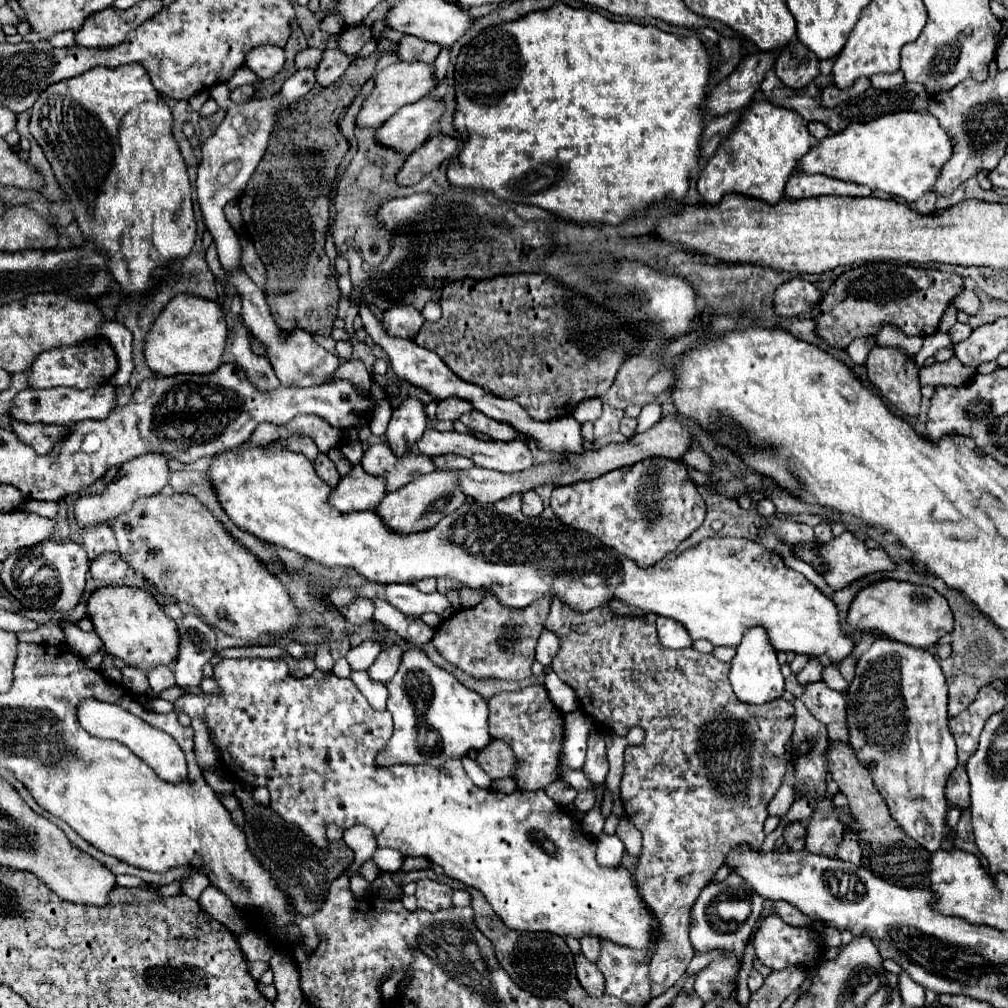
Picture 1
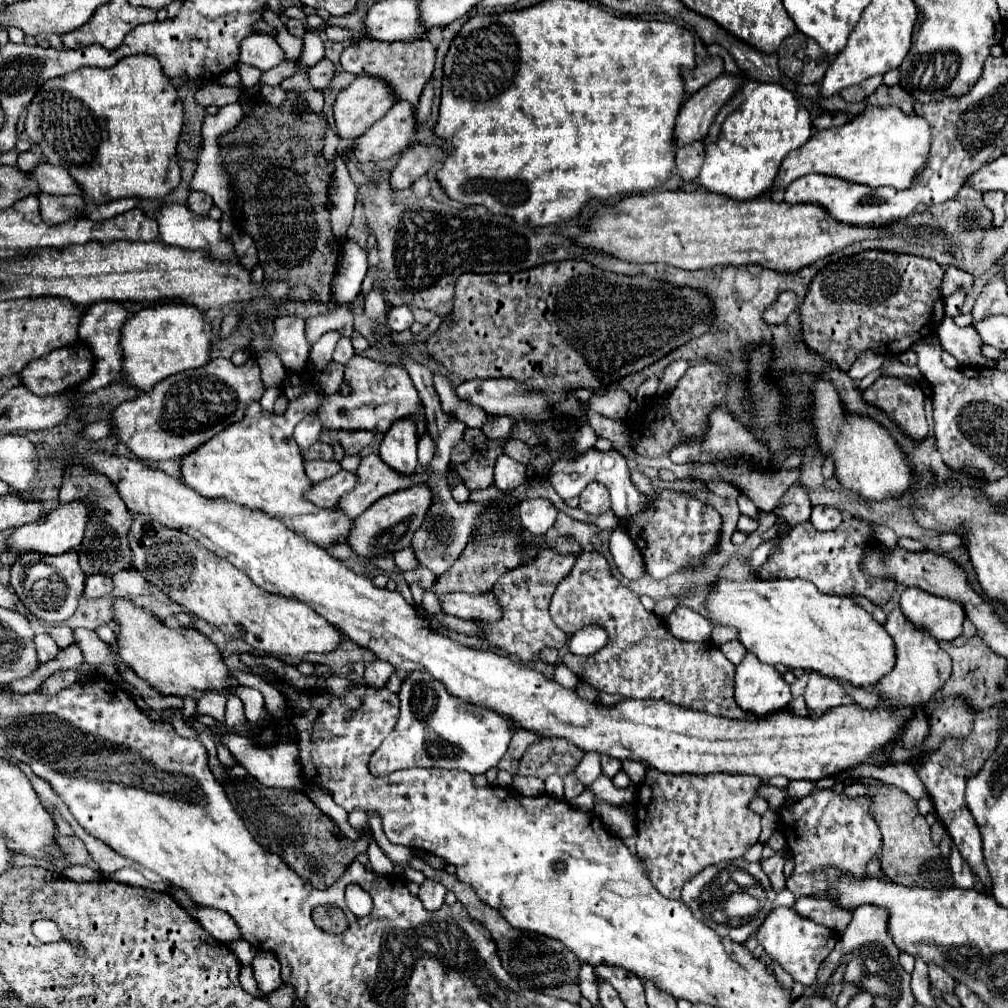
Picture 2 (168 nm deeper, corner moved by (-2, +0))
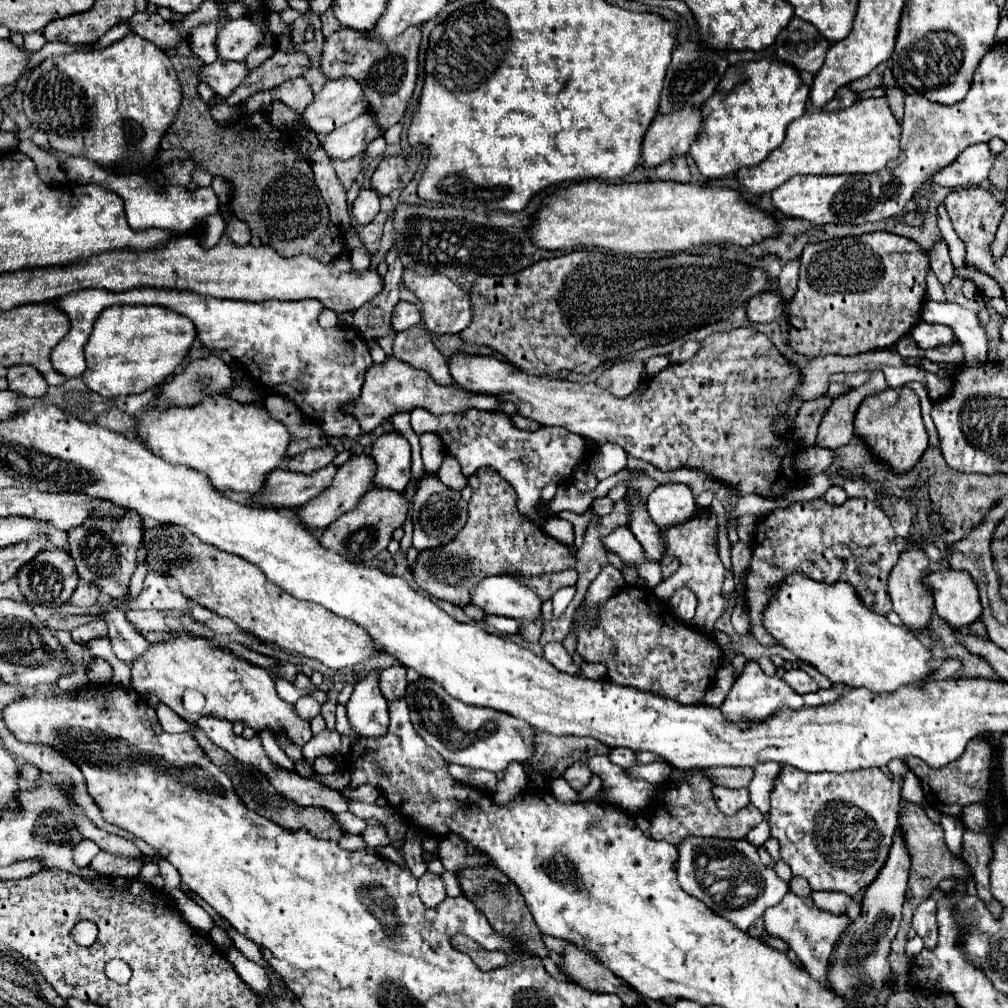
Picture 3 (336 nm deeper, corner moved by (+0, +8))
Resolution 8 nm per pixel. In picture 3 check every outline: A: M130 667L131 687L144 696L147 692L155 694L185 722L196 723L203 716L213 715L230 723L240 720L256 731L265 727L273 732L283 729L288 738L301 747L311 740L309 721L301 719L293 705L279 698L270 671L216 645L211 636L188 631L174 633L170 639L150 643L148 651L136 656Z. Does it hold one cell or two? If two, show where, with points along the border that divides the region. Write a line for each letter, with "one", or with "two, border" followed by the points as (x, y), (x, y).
A: one

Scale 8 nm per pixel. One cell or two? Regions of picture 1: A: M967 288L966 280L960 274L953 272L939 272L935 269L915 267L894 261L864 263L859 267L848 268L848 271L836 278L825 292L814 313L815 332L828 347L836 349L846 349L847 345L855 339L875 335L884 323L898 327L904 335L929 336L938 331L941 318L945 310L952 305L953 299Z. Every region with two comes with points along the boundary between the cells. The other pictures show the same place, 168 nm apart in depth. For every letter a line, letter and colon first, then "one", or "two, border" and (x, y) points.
A: one

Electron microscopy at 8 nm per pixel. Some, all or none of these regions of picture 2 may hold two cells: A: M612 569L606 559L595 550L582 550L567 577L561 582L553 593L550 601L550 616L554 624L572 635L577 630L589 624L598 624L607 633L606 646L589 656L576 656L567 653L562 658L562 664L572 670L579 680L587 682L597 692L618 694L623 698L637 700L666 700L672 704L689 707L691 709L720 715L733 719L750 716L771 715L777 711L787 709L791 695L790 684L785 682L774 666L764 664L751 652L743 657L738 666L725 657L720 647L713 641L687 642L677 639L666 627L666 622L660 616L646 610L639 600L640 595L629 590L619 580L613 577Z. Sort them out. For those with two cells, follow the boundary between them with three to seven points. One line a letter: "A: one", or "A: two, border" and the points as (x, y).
A: two, border (736, 667), (733, 677), (733, 697), (735, 702), (751, 715)

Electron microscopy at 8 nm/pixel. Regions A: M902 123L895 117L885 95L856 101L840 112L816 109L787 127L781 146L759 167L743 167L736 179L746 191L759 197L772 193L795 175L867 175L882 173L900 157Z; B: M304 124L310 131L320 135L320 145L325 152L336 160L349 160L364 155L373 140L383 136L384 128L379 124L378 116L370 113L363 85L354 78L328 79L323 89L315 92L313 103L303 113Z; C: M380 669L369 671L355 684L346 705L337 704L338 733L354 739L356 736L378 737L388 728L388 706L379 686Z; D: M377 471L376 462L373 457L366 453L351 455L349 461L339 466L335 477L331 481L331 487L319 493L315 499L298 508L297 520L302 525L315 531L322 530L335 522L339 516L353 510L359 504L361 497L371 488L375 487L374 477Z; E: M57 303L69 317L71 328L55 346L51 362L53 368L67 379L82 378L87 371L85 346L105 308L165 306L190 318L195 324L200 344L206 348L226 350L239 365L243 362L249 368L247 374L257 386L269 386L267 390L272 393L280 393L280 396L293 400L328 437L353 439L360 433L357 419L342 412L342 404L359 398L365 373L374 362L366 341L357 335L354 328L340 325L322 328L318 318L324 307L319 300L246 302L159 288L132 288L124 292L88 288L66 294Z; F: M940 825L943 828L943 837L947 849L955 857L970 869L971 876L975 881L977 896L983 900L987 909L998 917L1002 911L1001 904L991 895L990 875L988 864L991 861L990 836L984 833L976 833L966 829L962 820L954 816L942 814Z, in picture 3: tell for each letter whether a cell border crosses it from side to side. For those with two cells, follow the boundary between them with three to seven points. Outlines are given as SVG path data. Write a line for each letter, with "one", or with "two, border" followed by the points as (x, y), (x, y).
A: one
B: two, border (369, 112), (366, 111), (321, 136)
C: two, border (346, 705), (346, 715), (355, 736)
D: one
E: one
F: two, border (965, 828), (962, 834), (962, 860)

